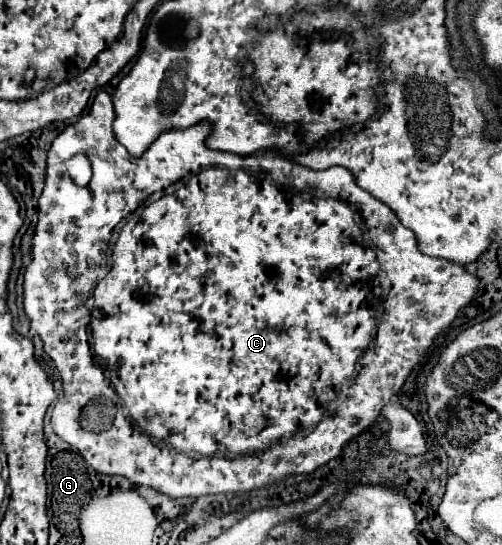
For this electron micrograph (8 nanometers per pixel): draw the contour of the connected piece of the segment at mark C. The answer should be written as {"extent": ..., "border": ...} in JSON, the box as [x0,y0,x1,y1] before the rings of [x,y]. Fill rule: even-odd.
{"extent":[24,91,478,499],"border":[[[98,91],[98,95],[96,95],[96,99],[94,99],[94,107],[92,107],[92,109],[90,109],[90,113],[88,113],[88,115],[84,115],[84,117],[80,117],[80,121],[76,121],[76,123],[72,123],[72,125],[68,125],[68,127],[66,127],[66,129],[64,129],[64,131],[62,131],[62,133],[60,133],[60,135],[58,135],[58,137],[56,137],[56,139],[54,139],[54,141],[52,141],[52,147],[50,147],[50,149],[48,149],[48,161],[46,161],[46,183],[44,183],[44,191],[42,191],[42,195],[40,195],[40,199],[38,199],[38,225],[36,225],[36,231],[34,231],[34,237],[32,237],[32,261],[30,261],[30,265],[28,265],[28,267],[26,267],[26,273],[24,273],[24,313],[26,313],[26,317],[28,317],[28,319],[30,319],[30,329],[32,329],[32,331],[36,331],[36,333],[38,333],[38,335],[40,335],[40,337],[42,337],[42,341],[44,341],[44,353],[48,353],[48,355],[50,355],[50,359],[52,359],[52,361],[54,361],[54,365],[56,365],[56,369],[58,369],[58,373],[60,373],[60,377],[62,377],[62,385],[64,385],[64,395],[62,395],[62,397],[60,397],[60,399],[58,399],[58,403],[56,403],[56,405],[54,405],[54,409],[52,409],[52,429],[54,429],[54,433],[56,433],[56,435],[58,435],[58,437],[60,437],[60,439],[64,439],[64,441],[66,441],[66,443],[70,443],[70,445],[72,445],[72,447],[76,447],[76,449],[78,449],[78,451],[80,451],[80,455],[82,455],[82,457],[84,457],[84,459],[86,459],[86,463],[88,463],[88,465],[92,465],[92,467],[94,467],[94,469],[96,469],[96,471],[98,471],[98,473],[104,473],[104,475],[120,475],[120,477],[126,477],[126,479],[128,479],[128,481],[130,481],[130,483],[134,483],[134,485],[144,485],[144,487],[152,487],[152,489],[154,489],[154,491],[158,491],[158,493],[162,493],[162,495],[166,495],[166,497],[172,497],[172,499],[182,499],[182,497],[202,497],[202,495],[216,495],[216,493],[248,493],[248,491],[252,491],[252,489],[264,489],[264,487],[270,487],[270,485],[276,485],[276,483],[280,483],[280,481],[284,481],[284,479],[286,479],[286,477],[290,477],[290,475],[310,475],[310,473],[314,473],[314,471],[316,471],[316,469],[318,469],[318,467],[320,467],[320,465],[326,465],[326,463],[328,463],[328,461],[330,461],[330,459],[336,459],[336,457],[340,457],[340,453],[342,453],[342,449],[344,449],[344,445],[346,445],[346,443],[348,443],[348,441],[352,441],[352,439],[354,439],[354,437],[358,437],[358,435],[360,435],[360,433],[362,433],[362,431],[366,431],[366,429],[368,429],[368,427],[370,427],[370,425],[372,425],[372,423],[374,423],[374,421],[376,421],[376,419],[378,419],[378,417],[380,417],[380,409],[382,409],[382,407],[384,407],[384,405],[386,405],[386,403],[388,403],[388,401],[390,401],[390,399],[392,399],[392,397],[396,397],[396,395],[398,395],[398,391],[400,391],[400,389],[402,389],[402,385],[404,385],[404,383],[406,383],[406,379],[408,379],[408,375],[410,375],[410,373],[412,373],[412,369],[414,369],[414,367],[416,367],[416,365],[418,365],[418,363],[420,363],[420,361],[422,361],[422,359],[424,359],[424,355],[426,355],[426,353],[428,353],[428,351],[430,351],[430,347],[432,347],[432,343],[434,343],[434,339],[436,339],[436,337],[438,337],[438,335],[440,335],[440,333],[444,333],[444,331],[446,331],[446,329],[448,329],[448,327],[450,327],[450,325],[452,325],[452,321],[454,321],[454,319],[456,319],[456,315],[458,315],[458,311],[460,311],[460,309],[462,309],[462,307],[466,307],[466,305],[470,305],[470,303],[472,303],[472,301],[474,301],[474,297],[476,297],[476,293],[478,293],[478,279],[476,279],[476,277],[474,277],[474,275],[470,275],[470,273],[468,273],[468,271],[466,271],[466,269],[464,269],[464,267],[462,267],[462,265],[460,265],[460,263],[454,263],[454,261],[448,261],[448,259],[438,259],[438,257],[428,257],[428,255],[424,255],[424,253],[422,253],[422,251],[420,251],[420,249],[418,249],[418,243],[416,243],[416,239],[414,239],[414,233],[412,233],[412,231],[410,231],[410,229],[406,229],[406,227],[404,227],[404,225],[402,225],[402,223],[400,223],[400,219],[398,219],[398,217],[396,217],[396,215],[394,215],[394,211],[392,211],[392,209],[390,209],[390,207],[388,207],[388,205],[384,205],[384,203],[382,203],[382,201],[378,201],[378,199],[376,199],[376,197],[374,197],[374,195],[370,195],[370,193],[368,193],[368,191],[364,191],[364,189],[362,189],[362,187],[360,187],[360,185],[358,185],[358,183],[356,183],[356,177],[354,177],[354,175],[352,175],[352,171],[348,171],[348,169],[346,169],[346,167],[328,167],[328,169],[322,169],[322,171],[314,171],[314,169],[310,169],[310,167],[302,167],[302,165],[298,165],[298,163],[294,163],[294,161],[292,161],[292,159],[286,159],[286,155],[280,155],[280,153],[278,153],[278,151],[274,151],[274,149],[262,149],[262,151],[256,151],[256,153],[252,153],[252,155],[234,155],[234,153],[222,153],[222,151],[214,151],[214,149],[210,149],[210,147],[208,147],[208,145],[206,145],[206,139],[208,139],[208,137],[210,137],[210,133],[212,133],[212,123],[206,123],[206,121],[202,121],[202,123],[196,123],[196,125],[192,125],[192,127],[188,127],[188,129],[168,129],[168,131],[162,131],[162,133],[160,133],[160,135],[158,135],[158,137],[156,137],[156,141],[154,141],[154,143],[152,143],[152,145],[150,145],[150,147],[148,147],[148,149],[146,149],[146,153],[144,153],[144,155],[142,155],[142,157],[132,157],[132,155],[130,155],[130,153],[128,153],[128,151],[126,151],[126,149],[124,149],[124,147],[122,147],[122,145],[120,145],[120,143],[118,143],[118,141],[116,141],[116,137],[114,137],[114,131],[112,131],[112,123],[114,123],[114,119],[116,119],[116,115],[114,115],[114,107],[112,107],[112,97],[110,97],[110,95],[108,95],[108,93],[106,93],[106,91]],[[78,153],[84,153],[84,155],[86,155],[86,157],[88,157],[88,161],[90,161],[90,165],[92,165],[92,181],[90,181],[90,183],[88,183],[88,187],[78,187],[78,185],[74,185],[74,183],[72,183],[72,179],[70,179],[70,175],[68,175],[68,171],[66,171],[66,167],[64,167],[64,161],[68,161],[68,159],[72,159],[72,157],[74,157],[74,155],[78,155]],[[184,177],[190,177],[190,179],[188,179],[188,181],[186,181],[186,183],[182,183],[182,185],[180,185],[180,187],[178,187],[178,189],[176,189],[176,191],[174,191],[174,193],[172,193],[172,195],[164,195],[164,197],[160,197],[160,199],[158,199],[158,201],[154,201],[154,203],[150,203],[150,205],[144,205],[144,207],[140,207],[140,209],[138,209],[138,211],[136,211],[136,213],[134,213],[134,215],[132,215],[132,217],[130,217],[130,219],[128,219],[128,223],[126,223],[126,225],[124,225],[124,227],[122,227],[122,231],[120,231],[120,233],[118,233],[118,239],[116,239],[116,241],[114,241],[114,245],[112,245],[112,255],[110,255],[110,259],[112,259],[112,267],[110,267],[110,271],[108,271],[108,275],[106,275],[106,257],[104,257],[104,255],[106,255],[106,249],[108,249],[108,247],[106,247],[106,243],[110,243],[110,239],[112,239],[112,233],[114,233],[114,231],[116,231],[116,227],[118,227],[118,223],[120,223],[120,221],[122,221],[122,219],[124,219],[124,217],[126,217],[126,215],[130,215],[130,213],[132,213],[132,211],[134,211],[134,209],[136,209],[136,207],[138,207],[138,205],[140,205],[140,203],[142,203],[142,201],[144,201],[144,199],[146,199],[146,197],[148,197],[148,195],[152,195],[152,193],[156,193],[156,191],[162,191],[162,189],[164,189],[164,187],[168,187],[168,185],[172,185],[172,183],[176,183],[176,181],[180,181],[180,179],[184,179]],[[278,181],[280,181],[280,183],[282,183],[282,185],[286,185],[286,183],[288,183],[288,181],[290,181],[290,185],[294,185],[294,187],[296,187],[296,189],[314,189],[314,193],[316,193],[316,195],[320,195],[320,197],[316,197],[316,195],[314,195],[314,193],[310,193],[310,191],[300,191],[300,193],[298,193],[298,191],[290,191],[290,189],[286,189],[286,187],[282,187],[282,185],[278,185]],[[94,283],[98,283],[98,285],[96,285],[96,289],[94,289],[94,309],[92,309],[92,307],[91,307],[91,298],[92,298],[92,290],[93,290],[93,287],[94,287]],[[377,293],[382,293],[382,296],[383,296],[383,298],[384,298],[384,299],[385,299],[385,300],[384,300],[384,301],[385,301],[385,302],[384,302],[384,303],[382,303],[382,301],[380,301],[380,299],[378,299],[378,295],[377,295]],[[346,381],[352,381],[352,385],[350,385],[350,393],[348,393],[348,397],[346,397],[346,399],[344,399],[344,401],[342,401],[342,403],[340,403],[340,407],[338,407],[338,413],[336,413],[336,415],[334,415],[334,417],[326,417],[326,419],[322,419],[322,417],[324,417],[324,415],[326,415],[326,405],[328,405],[328,403],[334,403],[334,401],[336,401],[336,397],[338,397],[338,395],[336,395],[336,391],[338,391],[338,389],[340,389],[340,385],[342,385],[342,383],[346,383]],[[126,413],[128,413],[128,415],[130,415],[130,417],[132,417],[132,421],[134,421],[134,423],[130,423],[130,421],[128,421],[128,419],[126,419]],[[182,453],[186,453],[186,455],[200,455],[200,457],[218,457],[218,455],[220,455],[220,457],[226,457],[226,455],[240,455],[240,457],[242,457],[242,455],[244,455],[244,457],[242,457],[242,459],[190,459],[190,457],[186,457],[186,455],[182,455]]]}

